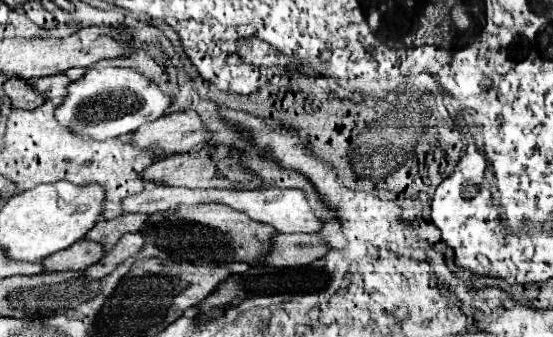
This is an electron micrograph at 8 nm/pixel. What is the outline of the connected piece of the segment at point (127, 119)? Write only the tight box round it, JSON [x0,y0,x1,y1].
[55,67,173,141]

